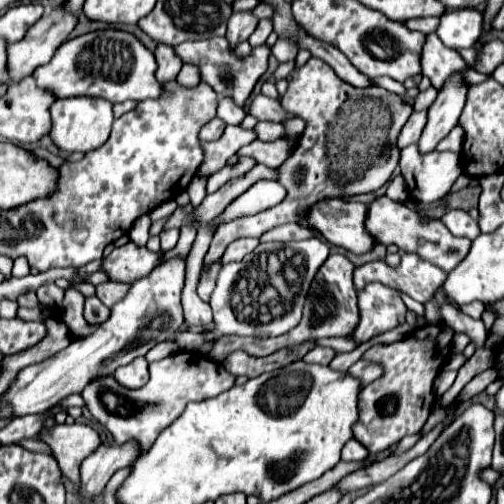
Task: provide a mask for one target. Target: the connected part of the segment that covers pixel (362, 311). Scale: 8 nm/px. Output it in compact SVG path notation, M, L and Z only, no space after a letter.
M371 283L359 293L359 323L347 339L361 345L405 323L405 303L399 293L381 283Z

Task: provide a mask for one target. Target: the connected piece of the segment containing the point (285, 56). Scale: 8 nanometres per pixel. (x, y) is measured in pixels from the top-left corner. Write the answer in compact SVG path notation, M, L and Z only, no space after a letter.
M278 38L275 45L271 48L272 55L279 61L284 63L294 60L297 56L297 47L291 43L291 39Z

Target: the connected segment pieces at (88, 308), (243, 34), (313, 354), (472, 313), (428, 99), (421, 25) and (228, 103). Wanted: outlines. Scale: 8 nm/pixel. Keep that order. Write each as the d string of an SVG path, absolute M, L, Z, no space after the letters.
M97 297L85 299L85 319L87 319L87 323L103 323L103 321L107 321L109 313L111 311Z
M233 13L231 21L227 23L227 41L229 47L235 49L241 41L247 41L251 37L251 33L257 27L257 19L249 13Z
M315 347L315 349L311 349L311 351L303 357L303 361L305 361L305 363L329 365L329 361L331 361L335 355L337 355L337 351L331 349L331 347Z
M469 303L467 307L455 307L455 309L469 315L469 317L473 317L473 319L481 319L481 315L485 311L485 305L483 303Z
M429 87L427 91L421 91L421 93L417 95L417 99L415 99L415 109L417 109L417 111L429 109L431 103L435 101L435 97L437 97L437 89L435 89L435 87Z
M435 17L435 19L409 19L409 21L405 21L405 25L427 35L427 33L433 33L435 27L439 27L439 17Z
M223 97L221 101L219 101L219 107L217 107L217 117L219 119L223 119L225 123L229 123L229 125L239 125L241 121L243 121L243 117L245 117L247 113L245 113L245 109L243 107L239 107L231 97Z

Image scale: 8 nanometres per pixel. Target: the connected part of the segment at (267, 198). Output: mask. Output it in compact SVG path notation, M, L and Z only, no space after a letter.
M261 179L255 183L255 187L249 187L239 199L235 199L217 219L213 219L209 225L227 223L231 219L243 217L243 215L255 215L257 211L265 211L269 207L275 207L285 199L285 187L277 181Z

